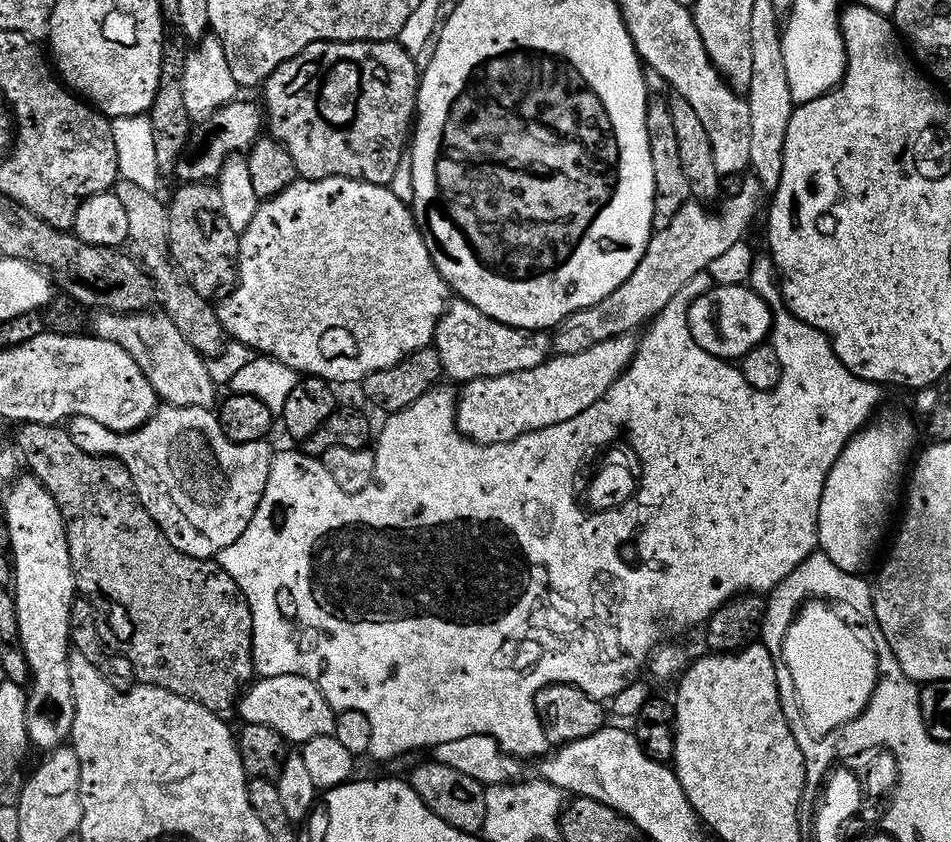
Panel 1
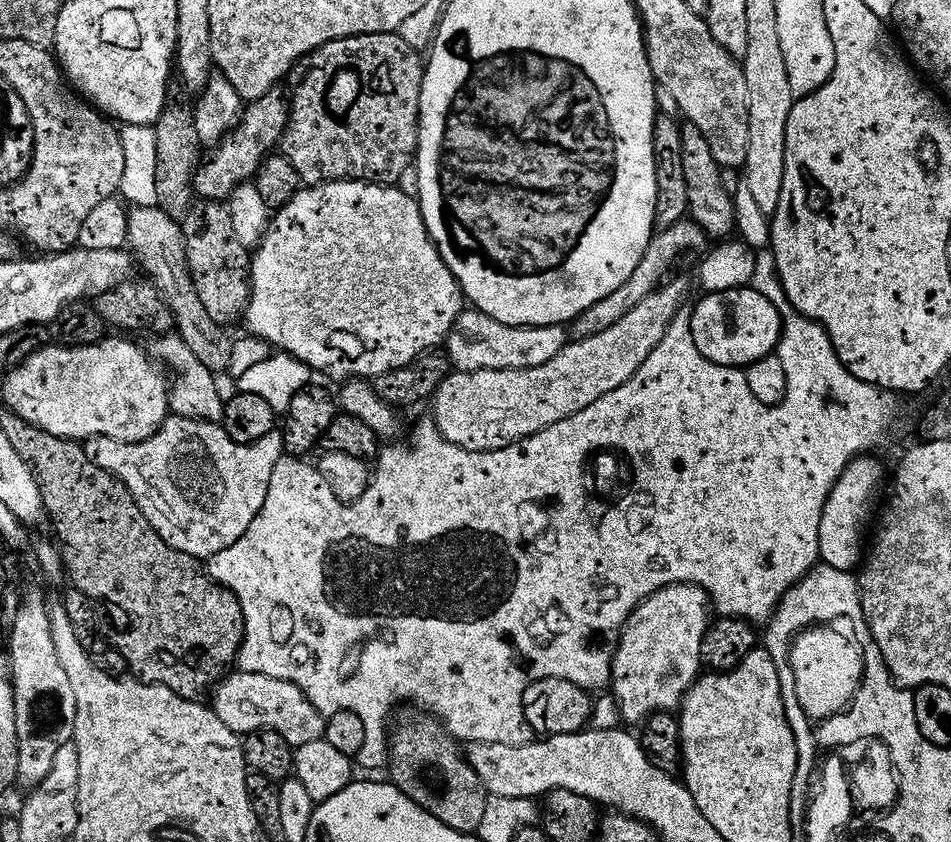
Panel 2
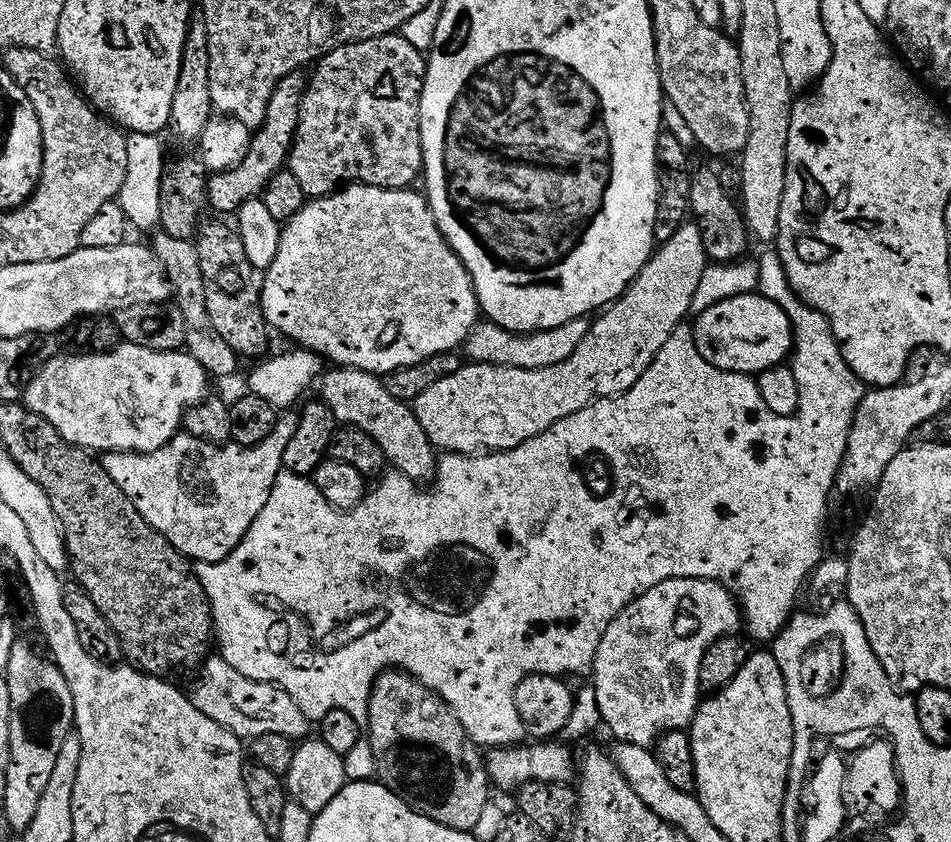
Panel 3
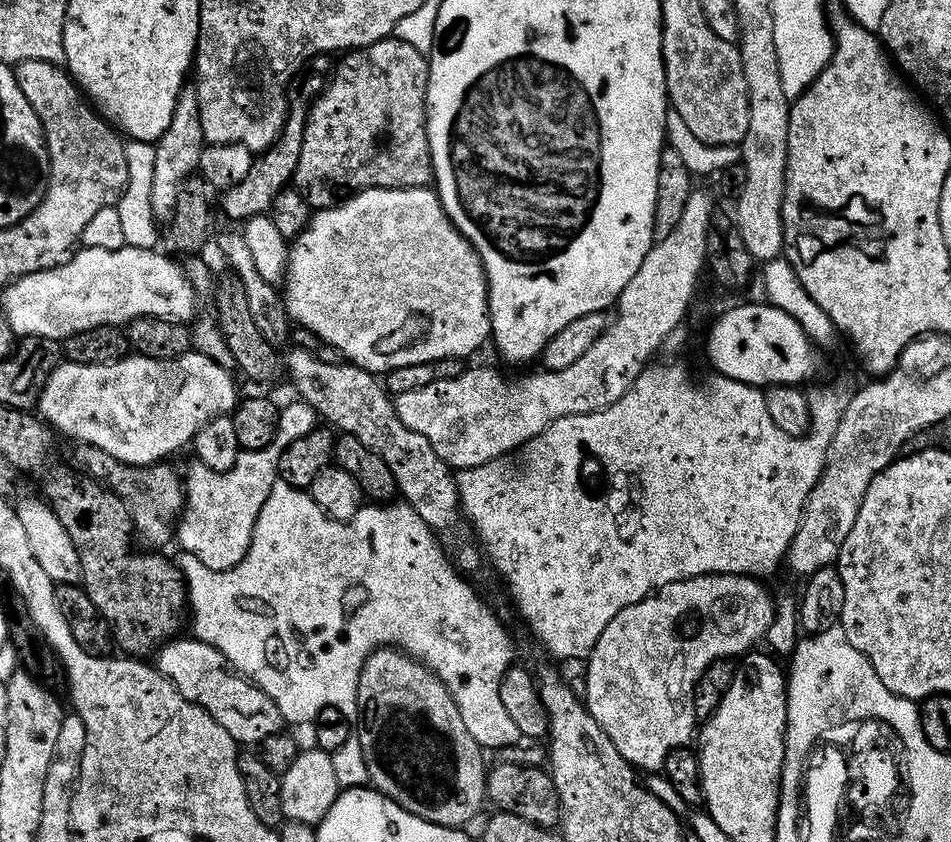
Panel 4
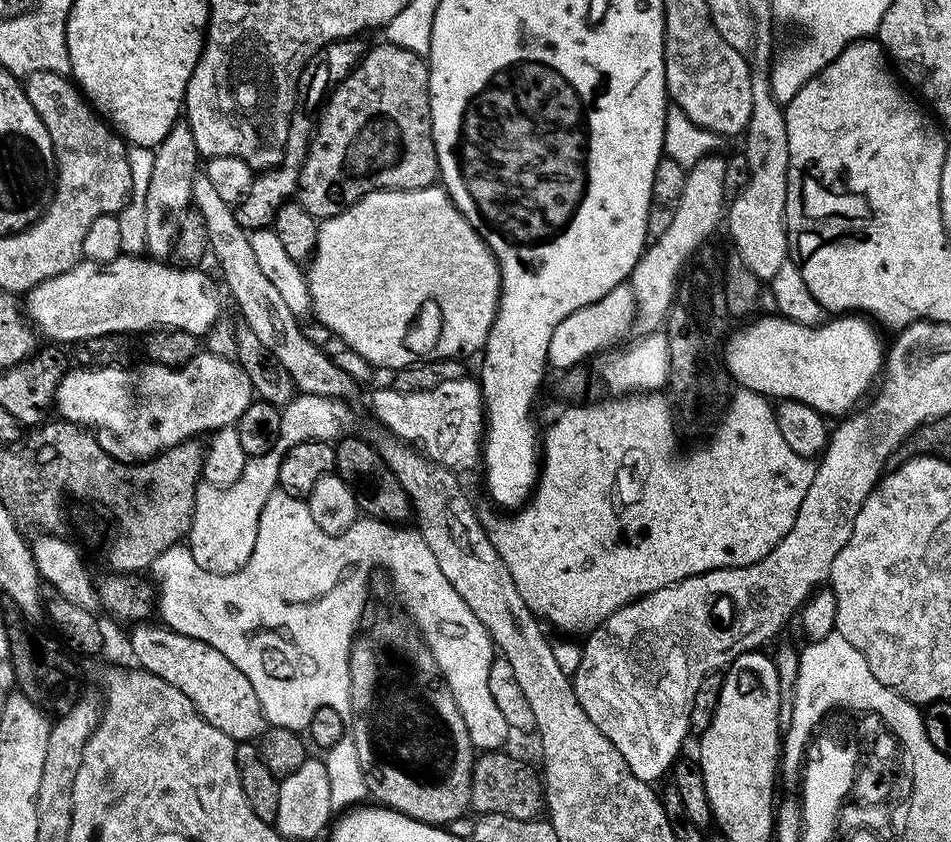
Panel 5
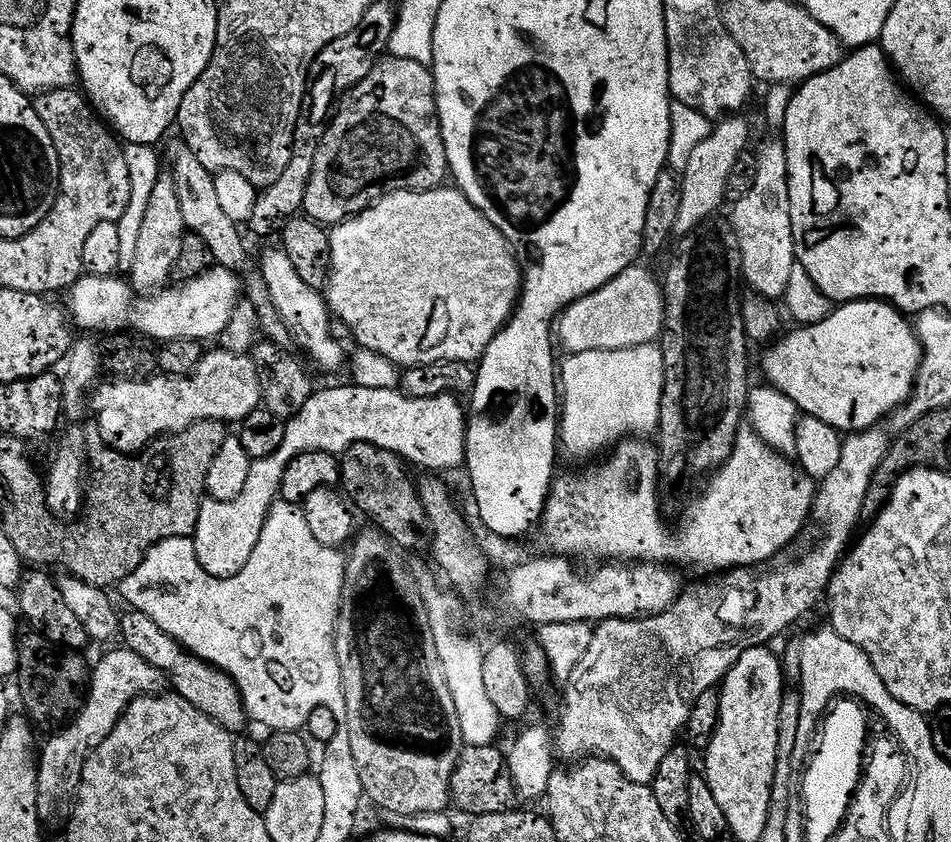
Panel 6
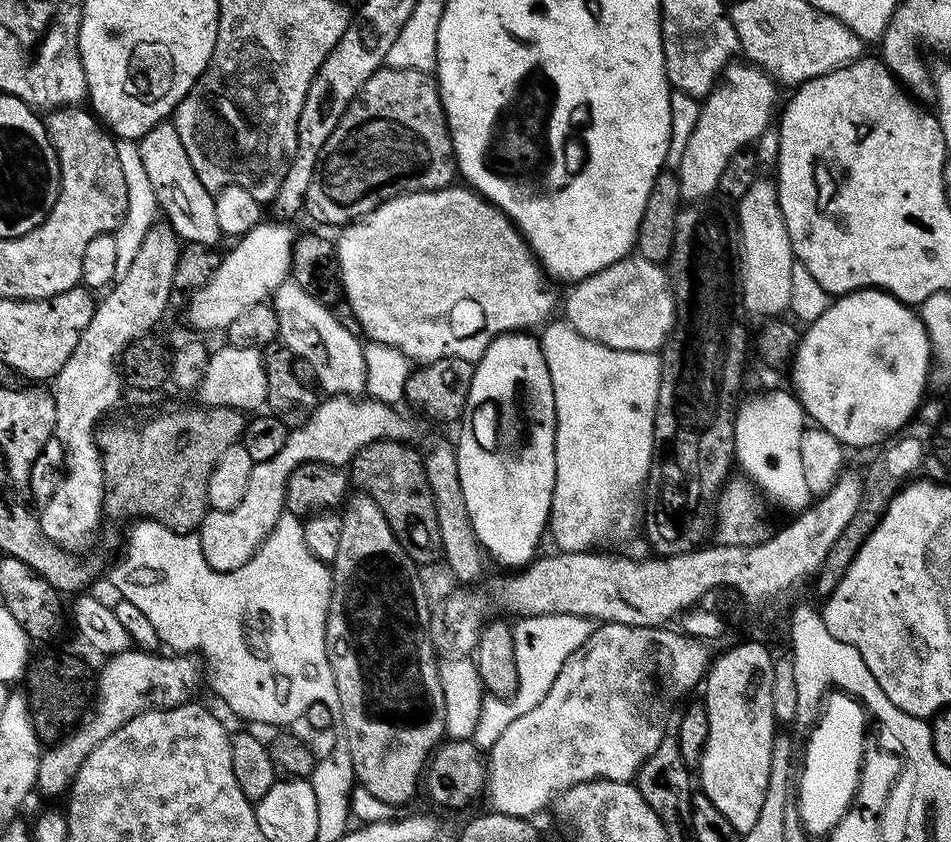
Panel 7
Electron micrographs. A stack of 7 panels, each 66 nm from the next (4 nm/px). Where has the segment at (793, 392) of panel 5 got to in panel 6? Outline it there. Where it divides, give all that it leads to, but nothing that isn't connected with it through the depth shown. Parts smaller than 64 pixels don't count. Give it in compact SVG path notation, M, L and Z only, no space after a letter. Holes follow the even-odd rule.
M871 298L866 300L845 300L837 303L826 318L822 318L813 324L801 324L793 327L793 329L793 332L786 333L787 331L785 331L783 334L777 335L765 347L769 348L765 350L764 357L760 360L760 368L764 371L765 378L768 379L765 381L771 387L778 389L782 394L786 394L786 398L793 400L801 413L813 415L814 418L822 418L822 422L834 426L836 431L841 434L860 432L872 424L879 423L889 412L898 407L899 404L903 404L912 393L912 380L916 376L916 367L920 361L920 343L916 341L916 333L913 325L910 323L909 317L901 312L899 308L892 307L888 301L873 300Z

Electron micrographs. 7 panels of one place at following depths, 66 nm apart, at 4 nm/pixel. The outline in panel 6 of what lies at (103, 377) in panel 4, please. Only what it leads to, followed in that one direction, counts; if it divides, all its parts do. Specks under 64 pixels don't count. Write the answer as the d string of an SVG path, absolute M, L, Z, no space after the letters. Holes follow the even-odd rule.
M216 346L213 352L205 351L197 362L194 371L186 376L169 376L167 374L153 374L141 376L138 380L127 378L108 378L108 381L97 383L91 389L92 408L96 411L94 417L104 440L110 447L119 452L135 454L147 444L152 443L157 436L163 436L169 432L180 432L183 428L189 428L199 420L223 420L225 422L239 422L243 420L250 410L261 407L260 387L258 386L258 374L254 374L256 365L251 355L240 352L228 352L227 347Z

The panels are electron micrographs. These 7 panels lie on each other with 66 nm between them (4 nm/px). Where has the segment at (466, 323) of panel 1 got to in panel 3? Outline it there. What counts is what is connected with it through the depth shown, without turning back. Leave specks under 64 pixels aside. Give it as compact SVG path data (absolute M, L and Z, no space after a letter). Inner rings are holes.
M579 316L570 322L562 322L562 326L550 326L537 332L511 332L491 322L477 322L464 340L462 352L469 361L478 364L501 364L519 368L554 366L554 362L562 362L570 358L570 354L574 354L574 346L578 346L578 342L586 338L588 325L589 321Z

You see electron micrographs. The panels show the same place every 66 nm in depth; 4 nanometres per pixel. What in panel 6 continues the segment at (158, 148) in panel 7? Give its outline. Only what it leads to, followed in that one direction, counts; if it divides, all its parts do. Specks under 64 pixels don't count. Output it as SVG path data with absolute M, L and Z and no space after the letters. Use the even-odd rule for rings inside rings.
M179 138L170 140L167 141L168 152L172 155L170 175L176 187L178 202L182 206L185 229L191 235L200 236L202 242L210 246L212 259L219 267L239 269L239 264L244 260L244 240L240 237L239 230L236 229L239 228L237 221L226 218L226 213L223 212L222 205L218 202L212 181L213 173L208 172L206 166L202 166L202 162L194 158L194 154L190 154L183 140Z

